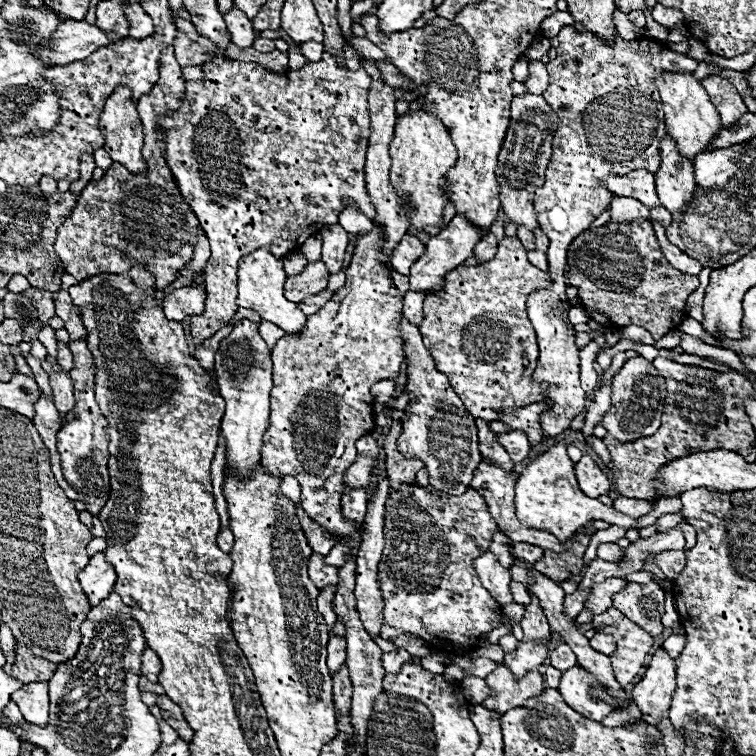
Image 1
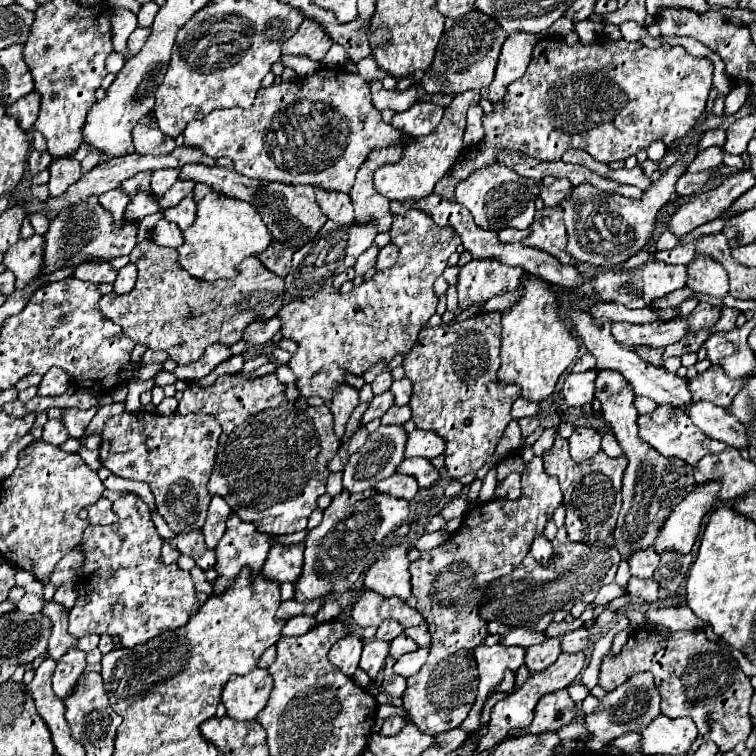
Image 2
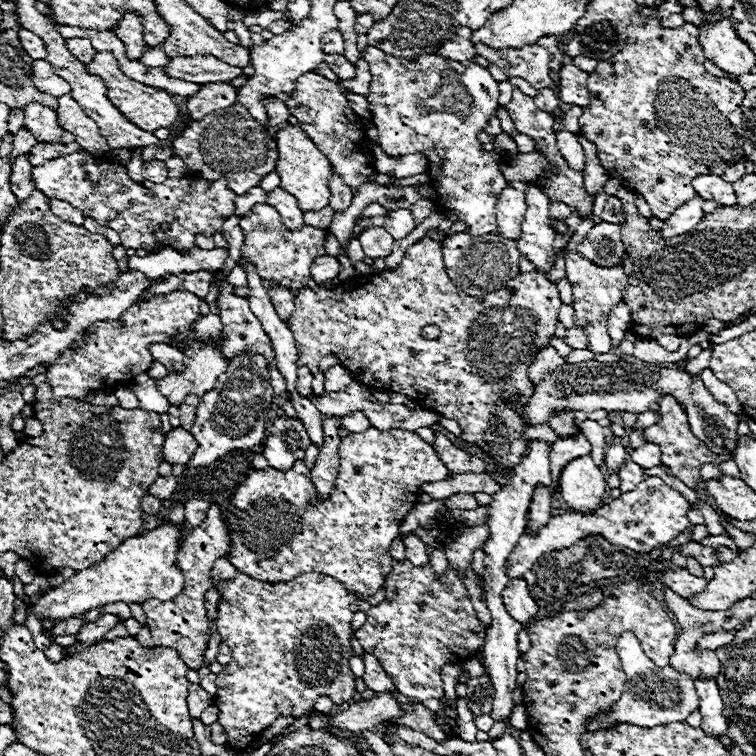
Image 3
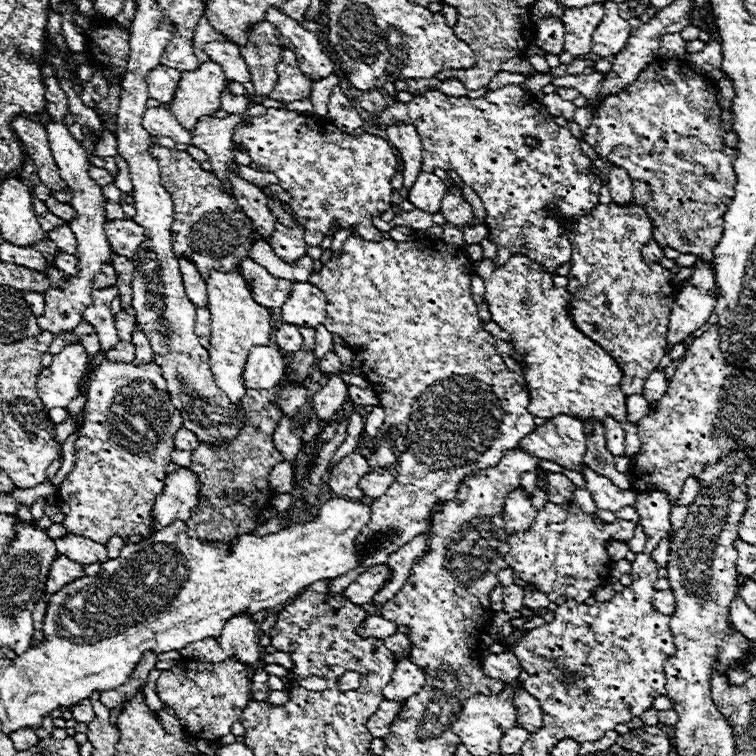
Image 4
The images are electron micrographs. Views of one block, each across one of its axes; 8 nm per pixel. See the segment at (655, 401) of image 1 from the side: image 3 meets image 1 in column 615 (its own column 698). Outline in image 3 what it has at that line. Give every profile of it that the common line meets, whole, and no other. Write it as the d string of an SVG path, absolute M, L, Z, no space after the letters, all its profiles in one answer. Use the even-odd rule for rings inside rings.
M596 360L580 362L580 364L562 364L560 368L552 370L550 374L544 376L544 380L536 386L530 404L526 408L520 408L518 402L512 406L516 410L522 410L522 414L528 416L528 424L536 426L548 420L548 414L556 408L572 408L572 410L620 410L620 412L634 412L642 414L650 410L652 404L658 402L660 396L672 394L678 400L686 404L686 414L690 428L696 438L704 440L712 452L716 454L732 454L736 448L738 436L738 416L730 412L724 404L716 402L712 394L706 390L702 384L700 376L694 380L684 372L684 370L674 370L674 368L660 368L660 366L648 366L644 362L618 362L618 366L602 364Z

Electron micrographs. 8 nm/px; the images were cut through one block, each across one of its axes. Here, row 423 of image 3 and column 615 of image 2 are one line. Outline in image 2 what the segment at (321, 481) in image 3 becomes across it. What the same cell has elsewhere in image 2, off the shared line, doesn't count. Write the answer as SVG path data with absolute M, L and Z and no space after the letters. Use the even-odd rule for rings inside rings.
M684 320L652 322L646 324L612 324L612 336L618 344L626 348L646 345L650 348L666 348L679 341L688 333L688 323Z

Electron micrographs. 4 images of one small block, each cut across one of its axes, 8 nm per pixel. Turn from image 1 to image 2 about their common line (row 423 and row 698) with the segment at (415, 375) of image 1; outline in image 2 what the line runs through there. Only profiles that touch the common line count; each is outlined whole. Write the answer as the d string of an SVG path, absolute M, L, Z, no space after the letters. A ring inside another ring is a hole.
M534 456L522 472L522 496L518 500L490 500L486 506L490 514L482 510L482 522L476 526L462 522L454 536L438 548L422 552L422 556L410 564L412 594L418 598L416 610L428 622L432 646L428 662L416 676L408 678L408 688L402 698L408 716L424 734L436 736L454 730L472 710L478 686L474 648L482 644L488 634L486 622L480 618L482 596L494 580L510 576L514 568L522 564L532 540L542 534L560 504L562 492L558 478L546 474L542 458Z

